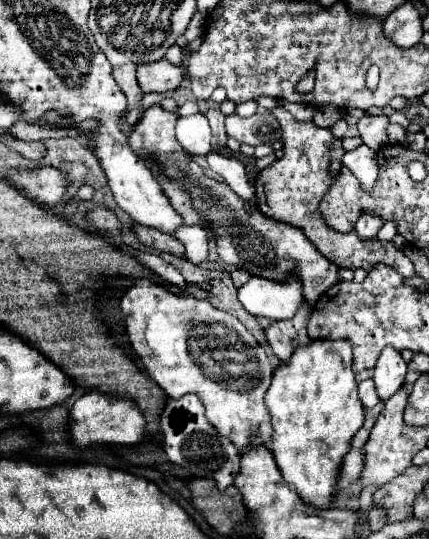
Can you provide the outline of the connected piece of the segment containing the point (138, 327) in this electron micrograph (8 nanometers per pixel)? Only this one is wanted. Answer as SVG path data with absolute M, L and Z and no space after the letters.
M137 280L135 286L125 292L121 298L121 310L133 350L141 358L147 374L163 388L169 398L177 400L185 394L195 394L205 406L209 424L213 424L221 436L227 436L237 446L239 456L251 446L271 444L273 426L265 406L265 392L271 386L273 368L263 346L257 344L253 334L237 318L213 308L207 300L199 300L189 294L171 296L159 284L149 284L149 280Z

